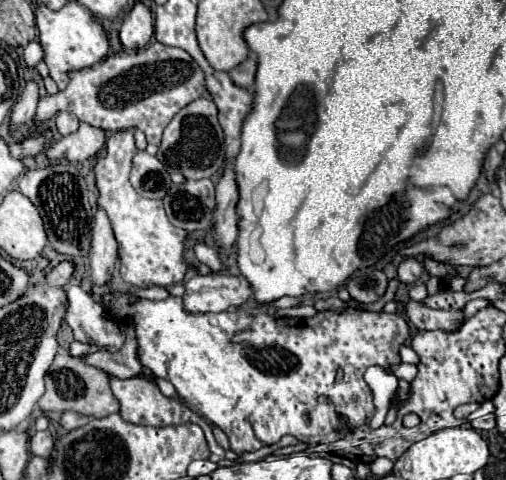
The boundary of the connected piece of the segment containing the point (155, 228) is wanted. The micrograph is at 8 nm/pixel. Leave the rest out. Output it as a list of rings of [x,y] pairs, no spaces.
[[[132,130],[114,132],[106,140],[106,150],[94,166],[96,186],[100,190],[98,206],[106,208],[108,218],[114,228],[114,236],[120,246],[120,274],[132,286],[172,286],[184,280],[186,272],[192,268],[182,260],[182,252],[190,232],[180,230],[168,222],[162,200],[148,200],[136,194],[128,182],[132,158],[138,152]]]

